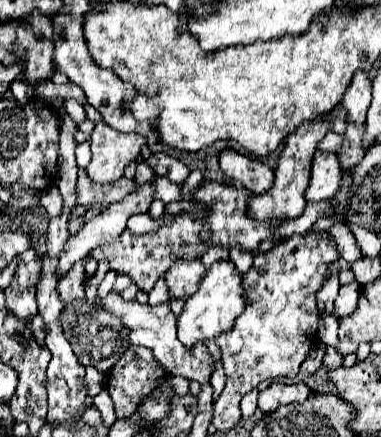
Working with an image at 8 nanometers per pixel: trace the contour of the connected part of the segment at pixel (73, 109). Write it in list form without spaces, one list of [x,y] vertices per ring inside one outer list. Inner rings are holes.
[[[65,100],[63,102],[63,110],[69,114],[69,118],[75,124],[81,124],[85,120],[85,110],[83,110],[83,106],[77,100]]]

